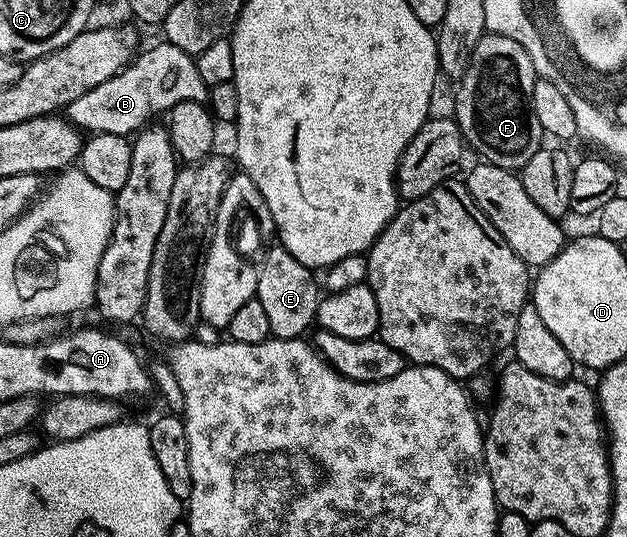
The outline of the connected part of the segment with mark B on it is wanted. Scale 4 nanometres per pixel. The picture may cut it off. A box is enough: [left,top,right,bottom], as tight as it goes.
[65,40,210,136]

